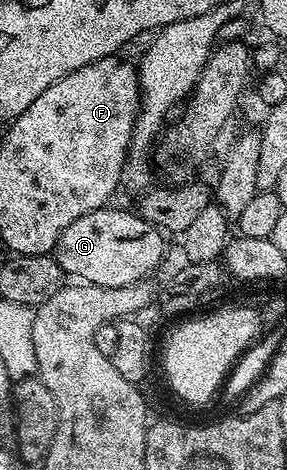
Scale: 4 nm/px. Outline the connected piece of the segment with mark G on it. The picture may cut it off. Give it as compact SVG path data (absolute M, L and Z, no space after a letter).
M112 208L90 211L82 215L82 219L74 219L74 223L62 231L54 256L69 278L117 289L141 284L163 263L165 234L139 212Z

